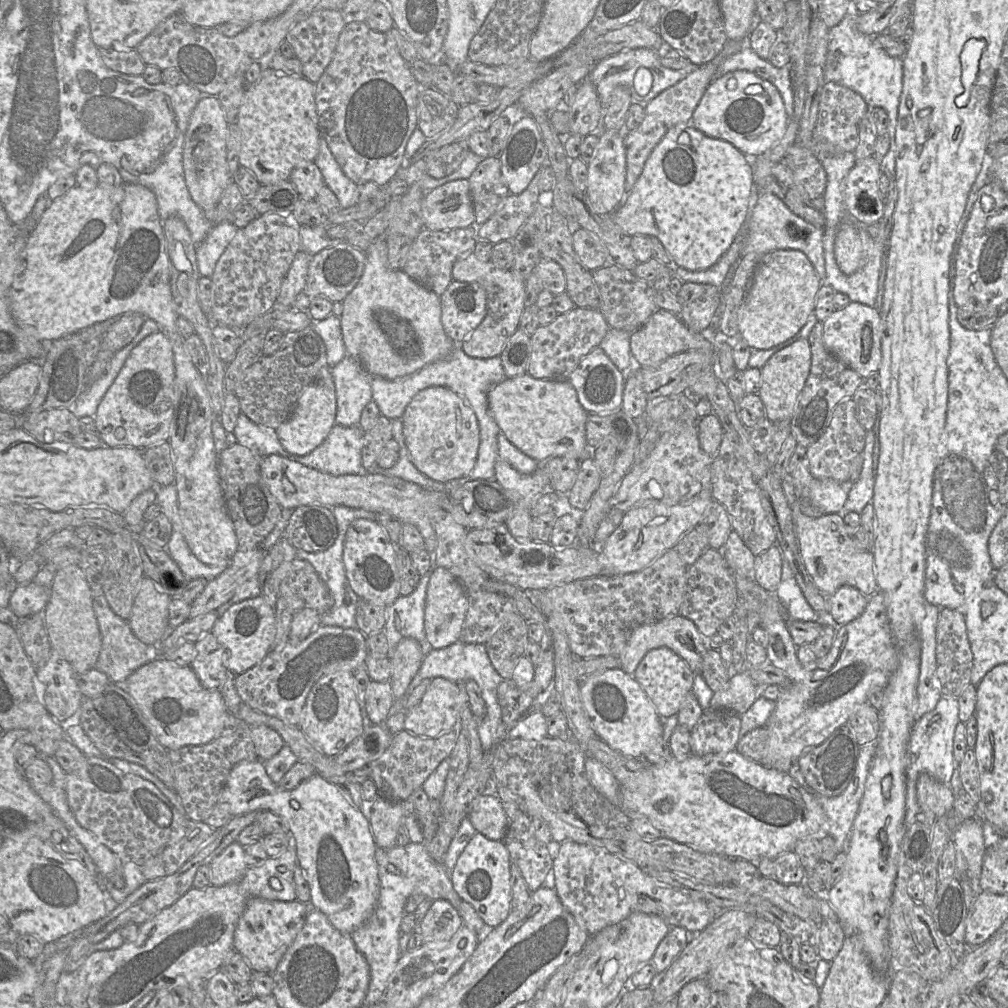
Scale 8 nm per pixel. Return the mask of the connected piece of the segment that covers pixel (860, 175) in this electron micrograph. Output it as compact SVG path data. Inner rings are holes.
M874 156L856 160L845 182L843 198L852 218L868 226L884 215L884 203L880 197L878 179L881 163Z

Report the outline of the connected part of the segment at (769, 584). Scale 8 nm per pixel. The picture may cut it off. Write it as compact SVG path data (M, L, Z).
M778 544L755 557L753 579L765 590L775 592L781 581L783 555Z

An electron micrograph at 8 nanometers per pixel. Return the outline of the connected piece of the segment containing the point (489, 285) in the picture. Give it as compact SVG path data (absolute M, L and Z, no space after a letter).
M474 253L457 260L452 268L452 279L460 282L476 282L486 291L486 315L482 322L458 344L471 358L488 359L500 356L508 339L519 328L524 310L525 280L512 270L503 270L491 261L482 262Z

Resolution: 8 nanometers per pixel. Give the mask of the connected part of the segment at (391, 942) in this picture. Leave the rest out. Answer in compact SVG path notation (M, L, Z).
M409 842L407 845L396 845L388 849L377 847L375 859L380 882L378 901L368 920L351 934L356 948L370 967L370 982L365 998L368 1005L383 1001L390 977L402 954L399 946L402 934L400 925L410 896L421 894L430 900L445 899L459 911L466 925L473 928L473 922L479 922L478 913L473 906L454 890L450 872L430 856L424 844Z

